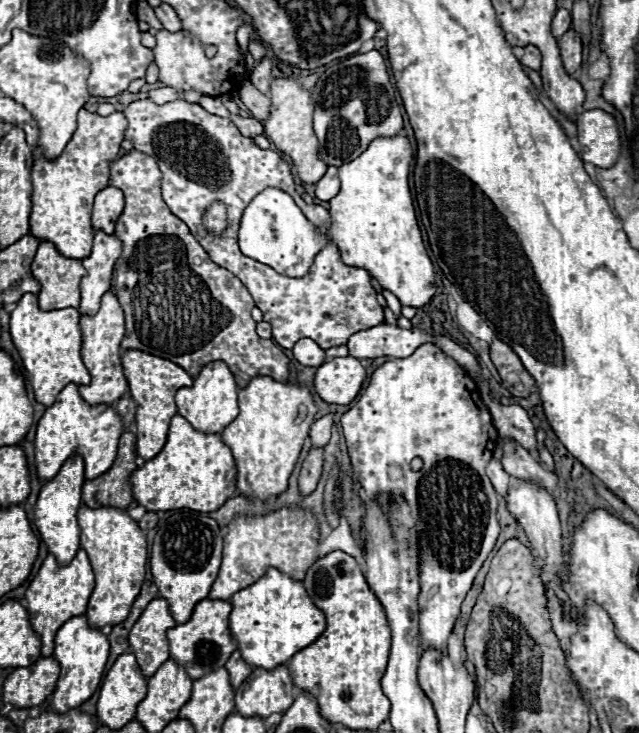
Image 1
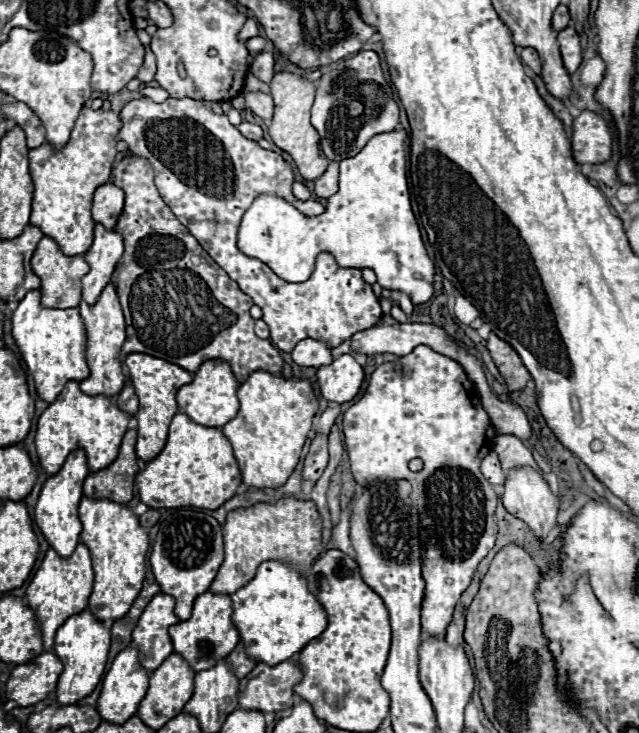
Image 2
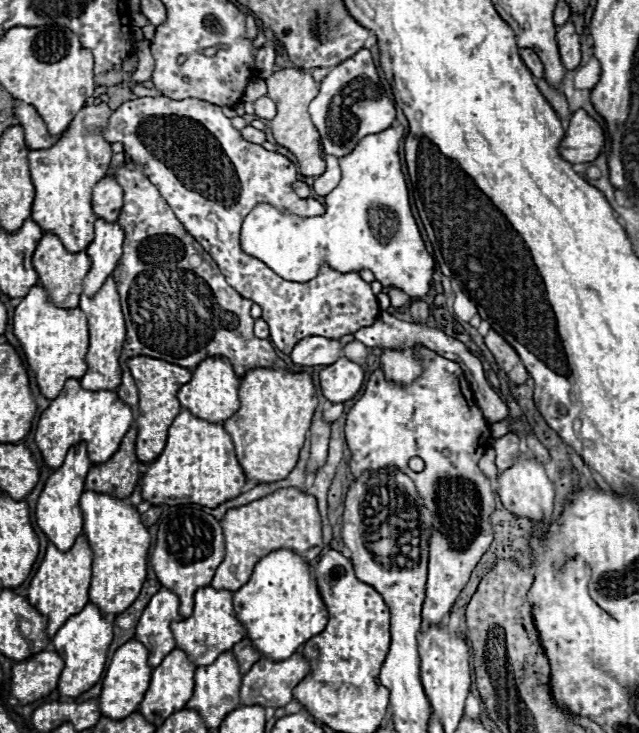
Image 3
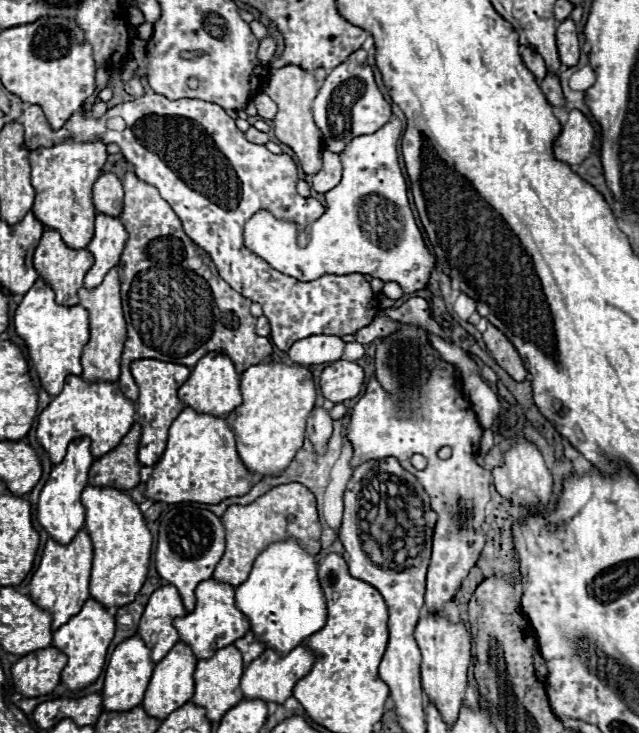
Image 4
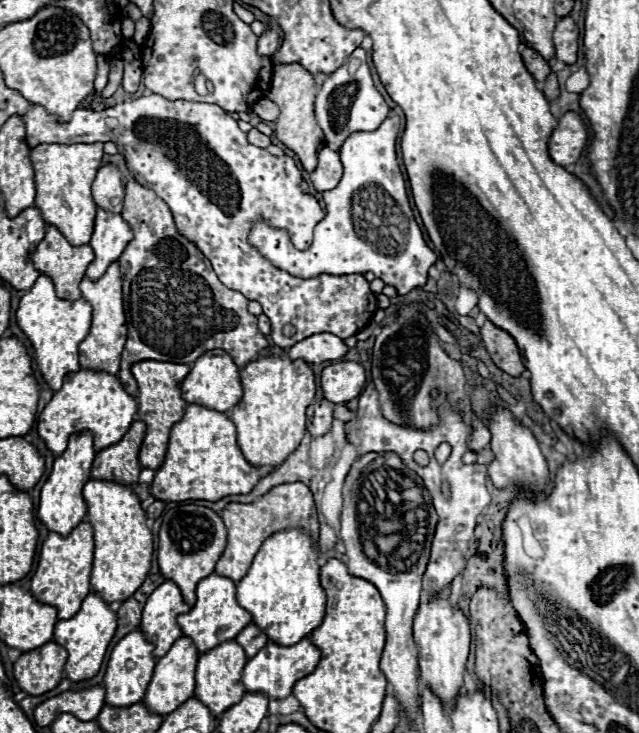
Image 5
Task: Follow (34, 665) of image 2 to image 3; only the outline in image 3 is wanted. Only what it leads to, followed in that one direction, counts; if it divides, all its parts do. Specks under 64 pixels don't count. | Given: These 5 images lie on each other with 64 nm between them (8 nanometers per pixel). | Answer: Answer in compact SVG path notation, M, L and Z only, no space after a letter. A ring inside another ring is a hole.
M38 652L22 662L16 662L12 666L12 696L16 696L20 700L20 704L28 704L28 702L34 702L38 698L44 698L48 696L52 690L58 688L58 678L64 670L64 660L60 658L58 652Z

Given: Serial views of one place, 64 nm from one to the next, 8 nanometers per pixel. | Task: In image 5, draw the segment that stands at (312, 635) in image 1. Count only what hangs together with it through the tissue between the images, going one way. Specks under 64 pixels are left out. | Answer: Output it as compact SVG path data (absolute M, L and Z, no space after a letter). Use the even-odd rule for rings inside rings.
M302 528L280 530L264 540L246 576L236 584L236 598L252 614L252 622L282 646L308 636L324 618L324 590L320 586L320 548Z

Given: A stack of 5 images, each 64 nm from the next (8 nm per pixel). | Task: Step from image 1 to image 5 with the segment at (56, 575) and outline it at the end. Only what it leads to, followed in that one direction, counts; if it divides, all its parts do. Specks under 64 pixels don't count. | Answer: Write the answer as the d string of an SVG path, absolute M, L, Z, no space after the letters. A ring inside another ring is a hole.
M80 522L68 536L50 532L40 548L40 560L36 572L32 576L32 594L58 610L58 620L72 618L78 610L82 600L90 592L90 572L92 572L92 526L88 522Z

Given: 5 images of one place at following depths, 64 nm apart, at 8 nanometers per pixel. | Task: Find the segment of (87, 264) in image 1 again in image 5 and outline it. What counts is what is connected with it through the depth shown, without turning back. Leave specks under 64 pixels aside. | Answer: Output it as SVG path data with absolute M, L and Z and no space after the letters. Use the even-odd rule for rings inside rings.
M98 208L94 234L90 240L90 246L96 254L92 264L86 270L86 276L90 280L98 280L106 268L120 258L124 252L124 246L132 240L130 224L122 218L122 214L114 214L108 210Z

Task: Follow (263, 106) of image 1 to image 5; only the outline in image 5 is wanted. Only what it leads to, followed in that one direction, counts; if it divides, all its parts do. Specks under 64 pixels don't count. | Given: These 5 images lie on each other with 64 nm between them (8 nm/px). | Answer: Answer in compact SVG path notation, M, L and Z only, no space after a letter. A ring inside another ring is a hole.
M260 98L260 102L256 102L256 106L254 106L254 112L266 122L274 122L278 118L278 114L280 114L280 108L272 100Z

